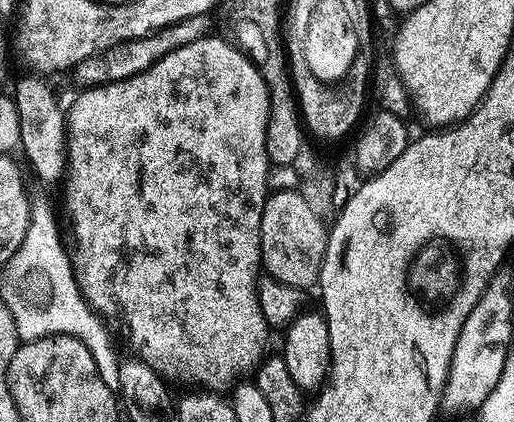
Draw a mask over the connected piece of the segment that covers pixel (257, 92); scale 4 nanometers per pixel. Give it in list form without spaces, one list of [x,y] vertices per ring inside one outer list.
[[[208,36],[201,40],[193,40],[193,44],[185,44],[185,48],[177,48],[173,52],[169,52],[165,56],[161,56],[161,60],[157,60],[157,64],[153,64],[149,68],[145,68],[145,72],[137,72],[137,76],[129,76],[125,80],[117,80],[116,82],[106,82],[104,86],[93,86],[84,89],[83,94],[79,94],[72,104],[71,110],[66,111],[67,115],[67,160],[69,163],[69,179],[67,185],[67,202],[71,210],[71,222],[75,225],[75,238],[79,241],[79,254],[83,258],[76,257],[73,265],[77,271],[79,279],[79,289],[83,291],[84,298],[87,303],[95,309],[100,315],[116,314],[121,321],[127,325],[127,338],[136,346],[138,357],[148,362],[154,370],[160,372],[168,372],[167,370],[180,370],[183,374],[188,374],[195,382],[201,382],[208,391],[222,391],[222,386],[230,387],[246,370],[254,371],[259,363],[265,357],[263,349],[267,346],[267,333],[269,327],[265,316],[261,312],[261,304],[259,303],[259,279],[261,277],[261,263],[263,261],[263,253],[261,252],[261,212],[265,208],[265,200],[269,193],[267,184],[267,172],[269,163],[267,160],[267,149],[265,148],[265,128],[269,124],[269,92],[265,80],[261,76],[261,72],[256,68],[254,62],[239,49],[238,45],[226,42],[223,38],[215,38],[216,36]]]

